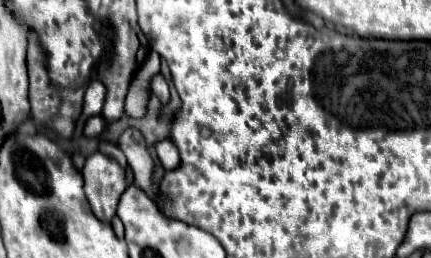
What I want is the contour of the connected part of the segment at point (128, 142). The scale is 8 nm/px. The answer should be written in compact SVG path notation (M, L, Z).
M127 128L125 134L121 134L121 138L117 140L117 144L121 146L121 150L127 156L129 166L133 168L135 174L135 184L145 190L147 194L151 192L153 198L157 198L159 194L159 186L151 184L151 176L153 176L153 160L149 156L149 150L145 146L145 138L141 136L141 132L137 128Z

